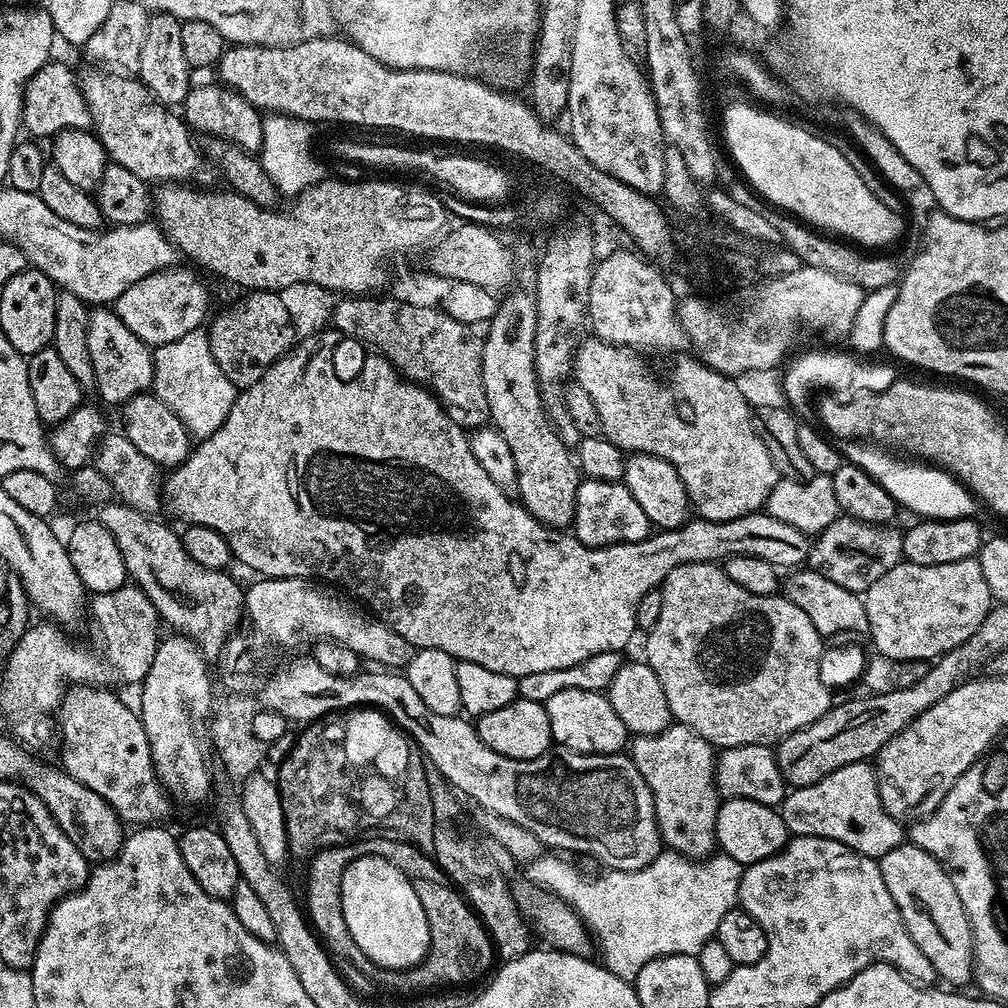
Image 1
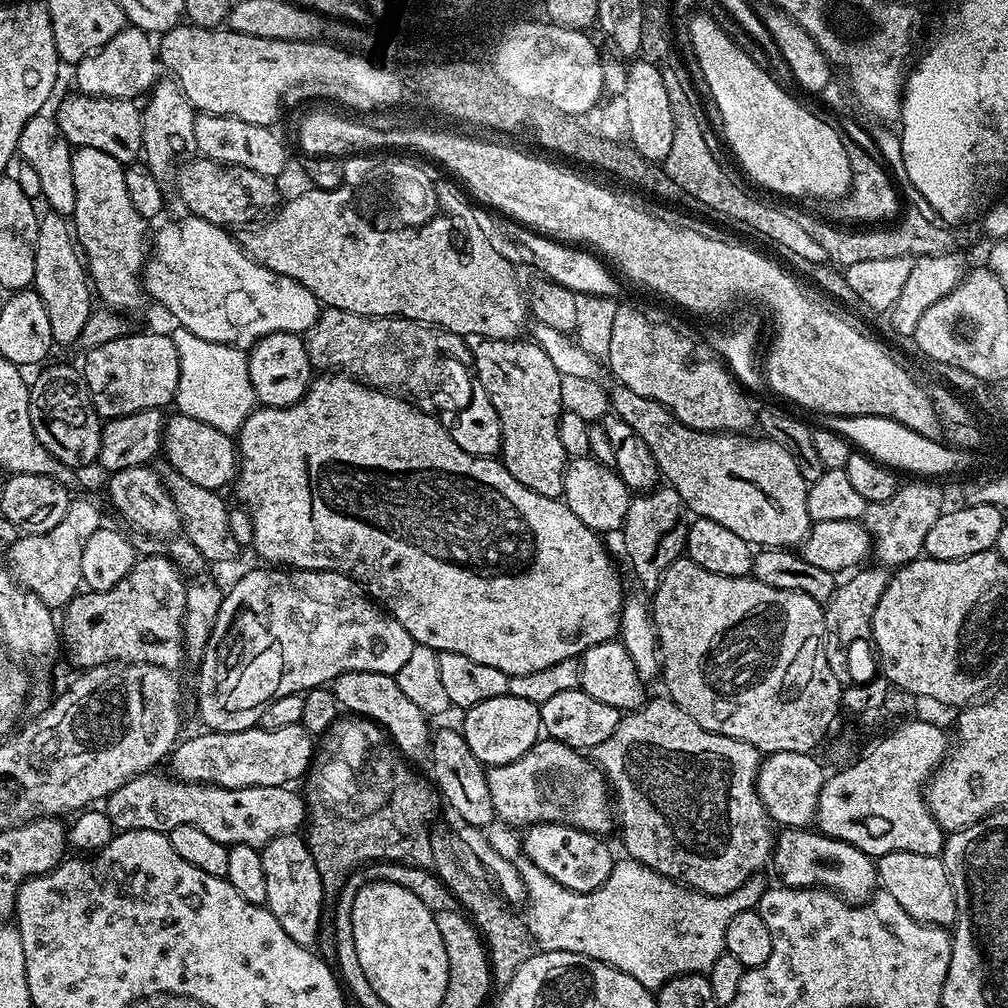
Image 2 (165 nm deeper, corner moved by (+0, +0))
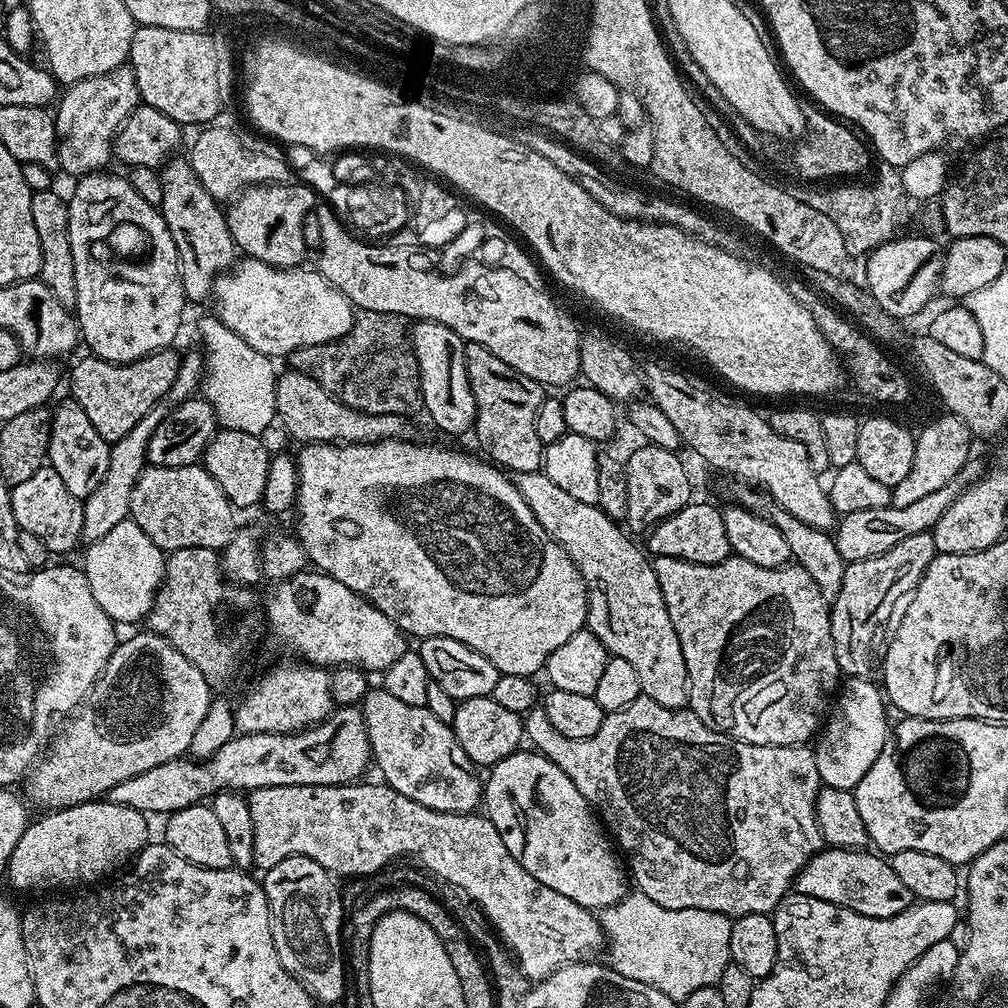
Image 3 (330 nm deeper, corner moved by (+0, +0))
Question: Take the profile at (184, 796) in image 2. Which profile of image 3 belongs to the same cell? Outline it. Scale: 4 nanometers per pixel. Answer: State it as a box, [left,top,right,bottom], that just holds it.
[246,782,606,982]

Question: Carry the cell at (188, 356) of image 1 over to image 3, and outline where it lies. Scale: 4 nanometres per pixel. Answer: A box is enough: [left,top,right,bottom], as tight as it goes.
[200,314,276,437]

